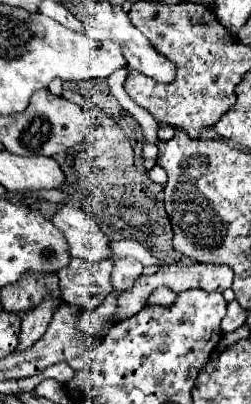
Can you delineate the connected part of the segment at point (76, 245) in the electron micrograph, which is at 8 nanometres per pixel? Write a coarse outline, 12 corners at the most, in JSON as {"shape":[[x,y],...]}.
{"shape":[[60,205],[52,221],[72,257],[112,257],[108,237],[82,209]]}

